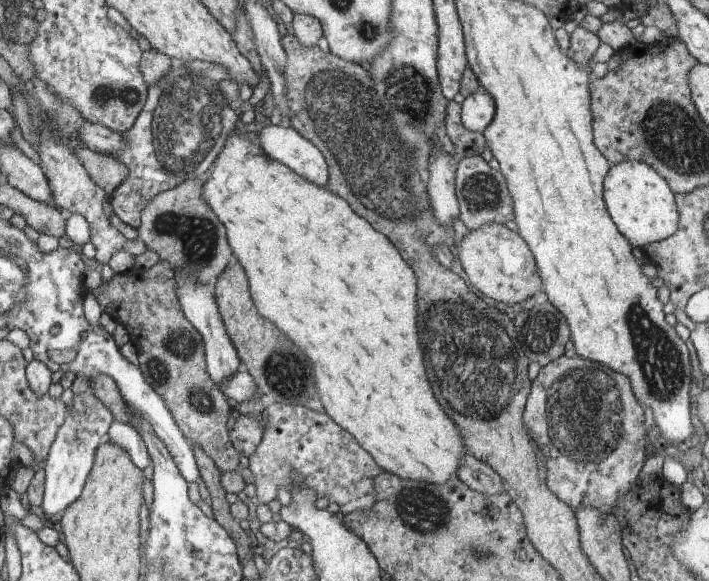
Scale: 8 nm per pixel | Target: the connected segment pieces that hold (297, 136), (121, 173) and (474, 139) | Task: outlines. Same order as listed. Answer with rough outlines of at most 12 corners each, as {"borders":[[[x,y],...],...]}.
{"borders":[[[289,123],[259,127],[271,159],[326,187],[322,151]],[[76,148],[90,178],[112,195],[130,174],[118,158]],[[448,104],[446,132],[458,159],[482,156],[485,136],[461,120],[461,105]]]}

